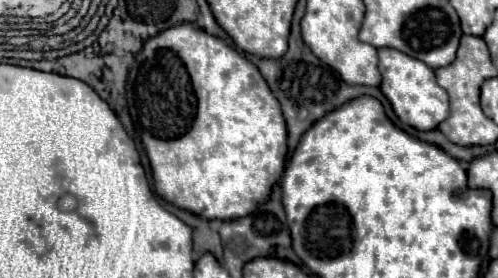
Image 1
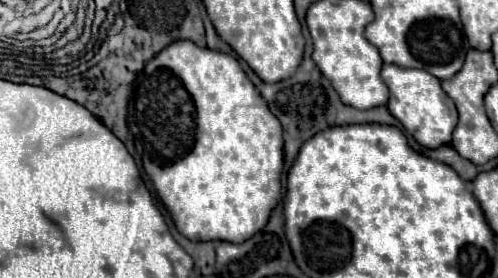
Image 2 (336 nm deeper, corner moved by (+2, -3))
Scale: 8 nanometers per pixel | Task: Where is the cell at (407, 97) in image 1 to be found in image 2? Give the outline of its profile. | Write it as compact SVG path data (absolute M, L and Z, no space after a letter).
M383 65L381 77L389 87L389 111L391 115L415 137L423 147L437 149L451 143L451 133L457 125L457 109L451 97L441 89L441 81L421 69L405 69L399 65Z

